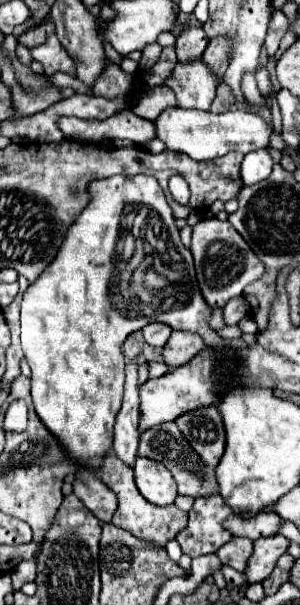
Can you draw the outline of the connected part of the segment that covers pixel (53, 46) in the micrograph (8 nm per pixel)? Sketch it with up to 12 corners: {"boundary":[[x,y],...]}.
{"boundary":[[55,34],[35,46],[31,58],[47,76],[67,72],[75,76],[75,64]]}

